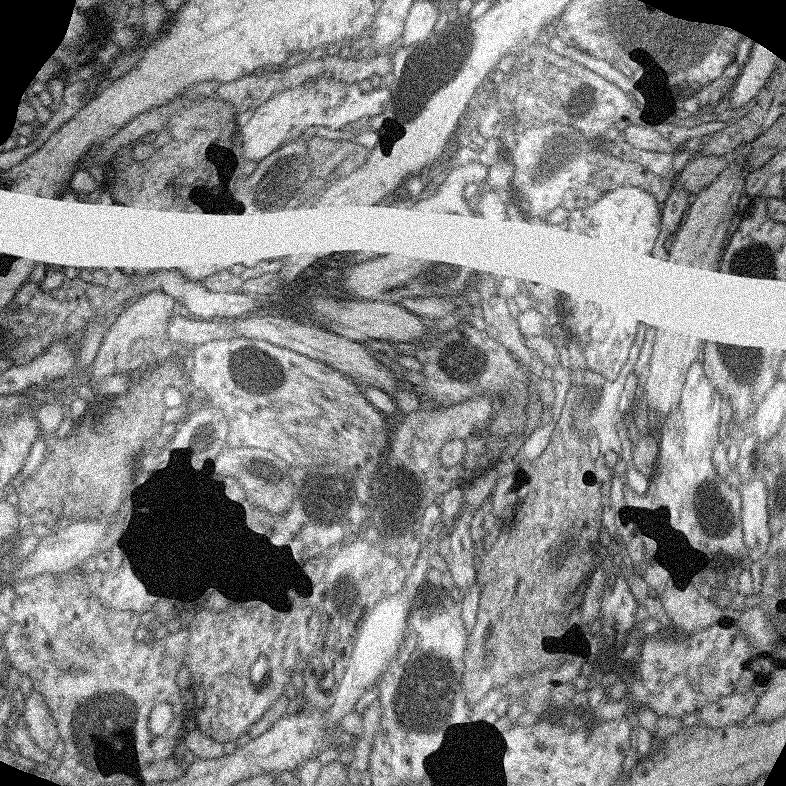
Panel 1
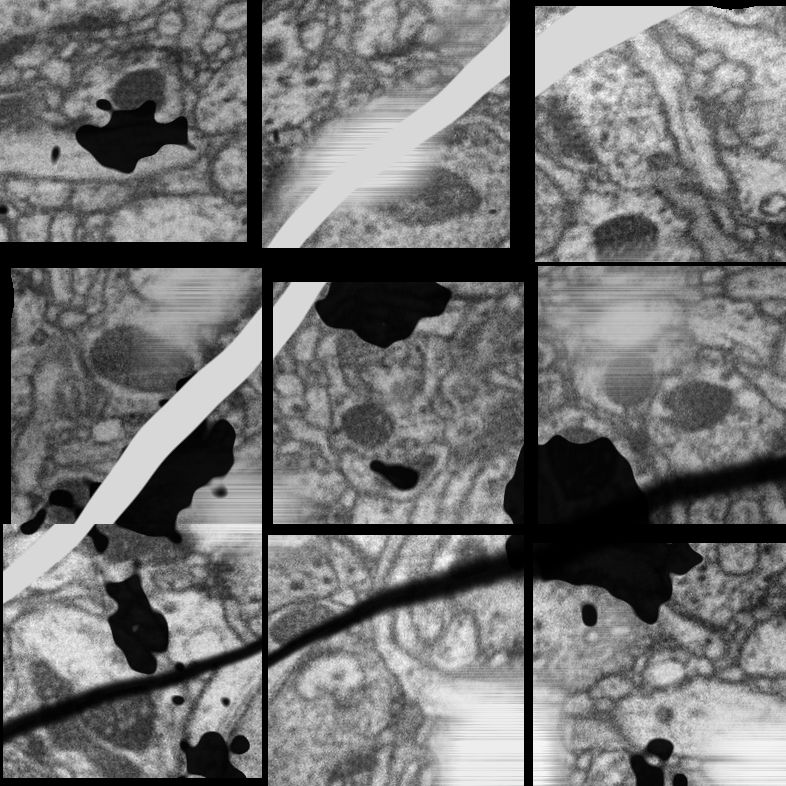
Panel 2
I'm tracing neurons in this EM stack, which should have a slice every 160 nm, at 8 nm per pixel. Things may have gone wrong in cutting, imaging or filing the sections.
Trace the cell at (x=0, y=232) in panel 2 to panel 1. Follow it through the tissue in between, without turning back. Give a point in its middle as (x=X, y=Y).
(x=710, y=95)

